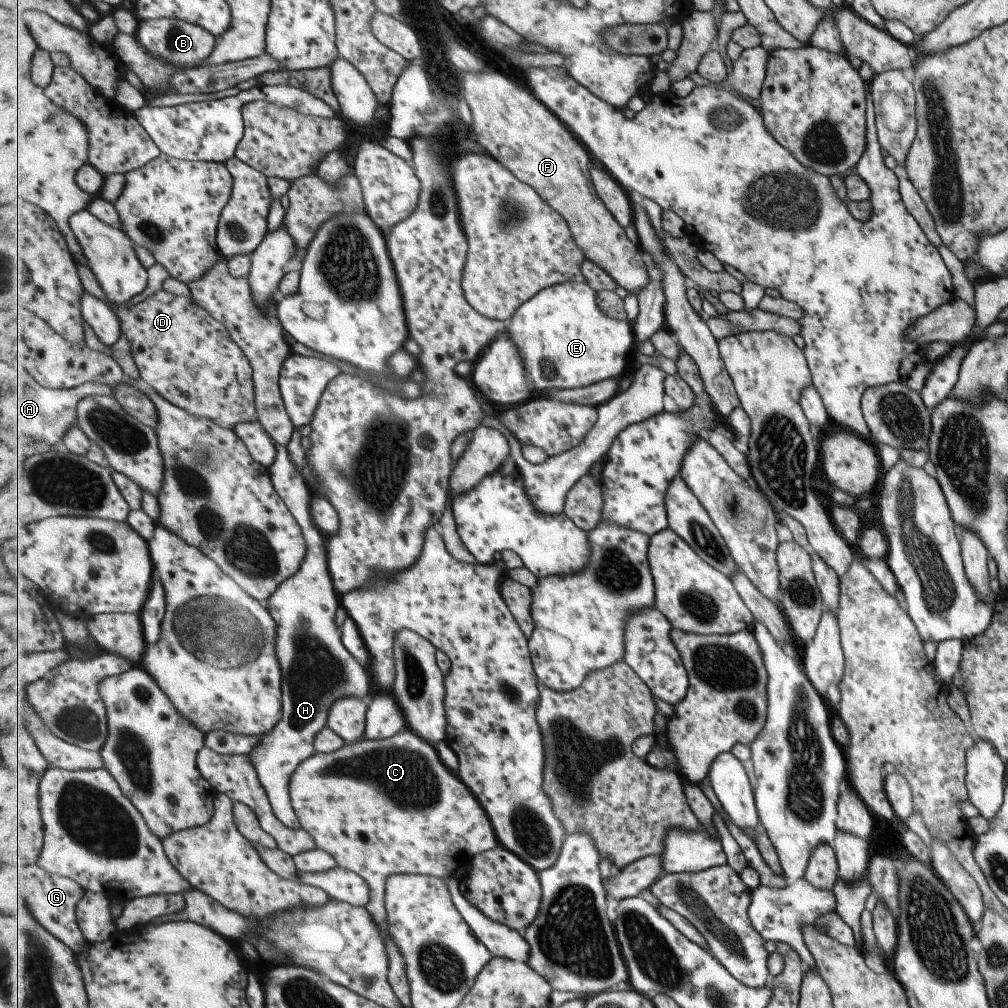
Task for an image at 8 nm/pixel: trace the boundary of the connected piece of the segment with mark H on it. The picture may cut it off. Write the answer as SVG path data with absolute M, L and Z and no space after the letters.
M277 445L278 458L274 465L270 466L270 473L273 477L275 488L279 496L287 503L287 506L294 513L298 523L302 526L302 531L308 544L306 558L302 567L289 579L280 584L280 587L268 600L268 609L271 616L278 624L278 659L283 672L282 680L282 719L269 734L262 737L259 743L249 754L251 762L257 769L260 780L266 788L270 798L271 806L274 808L279 820L282 820L289 828L301 829L301 823L295 812L292 796L290 793L290 778L295 769L316 753L314 740L325 727L328 726L328 718L332 706L347 696L353 696L361 700L368 700L371 692L371 681L373 676L360 661L351 654L342 639L342 632L339 632L335 612L341 606L341 595L334 585L333 577L330 573L329 556L326 548L327 536L321 532L315 524L310 504L312 503L313 490L307 484L305 474L299 470L292 461L288 447Z

